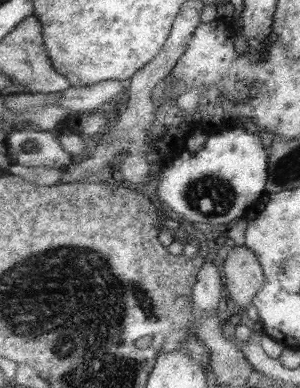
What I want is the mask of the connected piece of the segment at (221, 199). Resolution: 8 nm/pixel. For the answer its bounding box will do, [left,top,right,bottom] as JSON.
[156,125,270,224]

